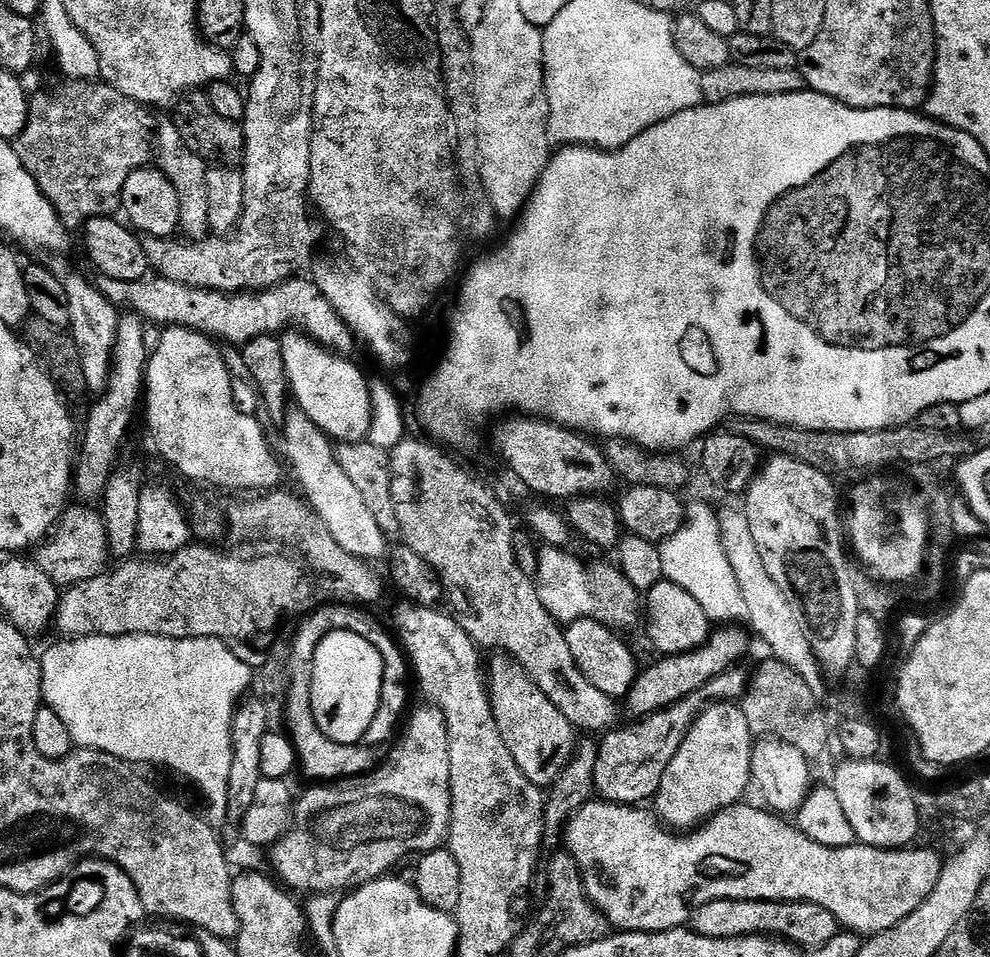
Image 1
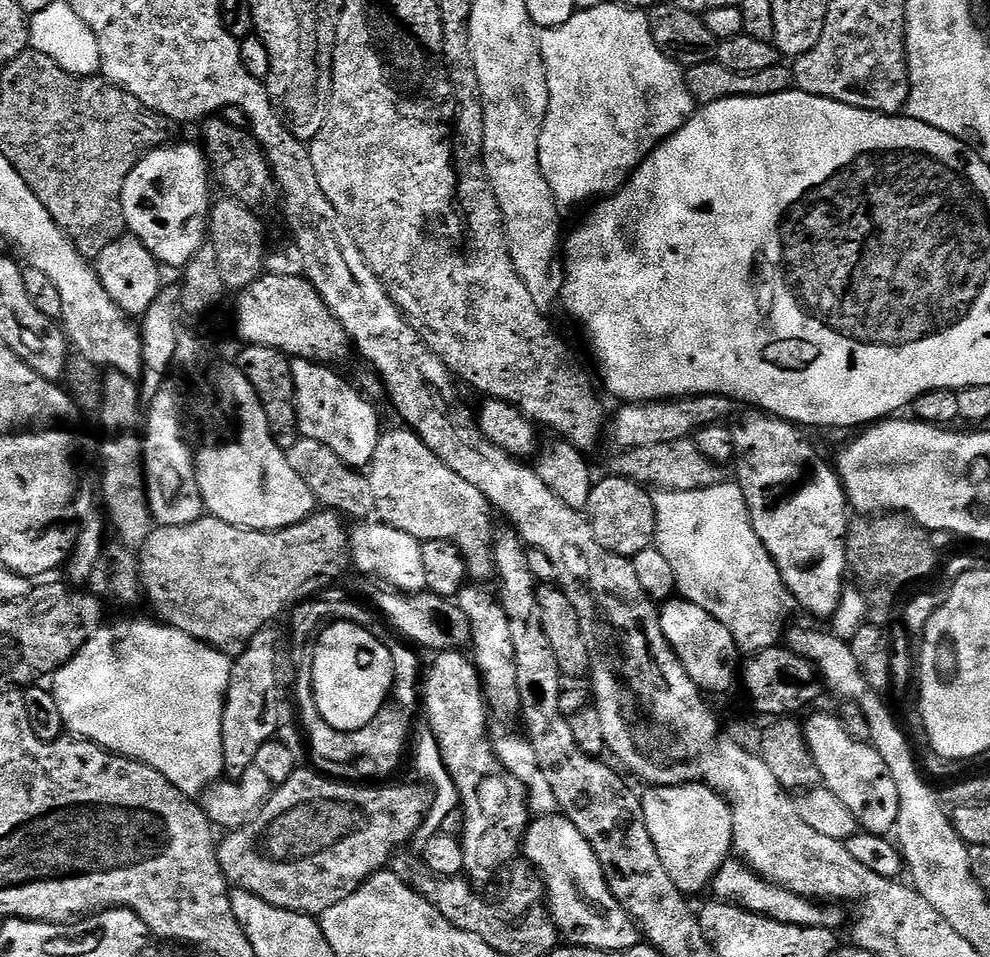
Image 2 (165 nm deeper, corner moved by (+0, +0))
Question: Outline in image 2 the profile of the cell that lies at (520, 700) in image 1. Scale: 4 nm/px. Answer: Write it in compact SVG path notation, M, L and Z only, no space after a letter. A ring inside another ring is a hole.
M465 586L454 598L454 603L460 607L462 614L466 614L466 622L470 622L470 656L480 674L480 687L487 711L496 716L519 717L518 678L514 670L514 646L511 645L506 610L502 610L499 599L493 593L491 596L484 586Z

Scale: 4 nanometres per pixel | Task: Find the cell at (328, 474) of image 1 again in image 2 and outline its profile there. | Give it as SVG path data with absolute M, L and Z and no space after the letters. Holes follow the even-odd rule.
M360 522L350 532L350 560L364 576L377 576L381 585L398 592L419 594L426 589L426 566L422 563L421 541L383 522Z

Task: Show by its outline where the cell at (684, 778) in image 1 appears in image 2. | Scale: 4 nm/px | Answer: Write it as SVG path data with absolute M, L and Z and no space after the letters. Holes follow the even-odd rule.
M675 784L674 786L648 786L640 796L646 830L654 838L654 850L670 874L670 882L685 894L700 892L711 883L733 851L732 811L708 784Z

